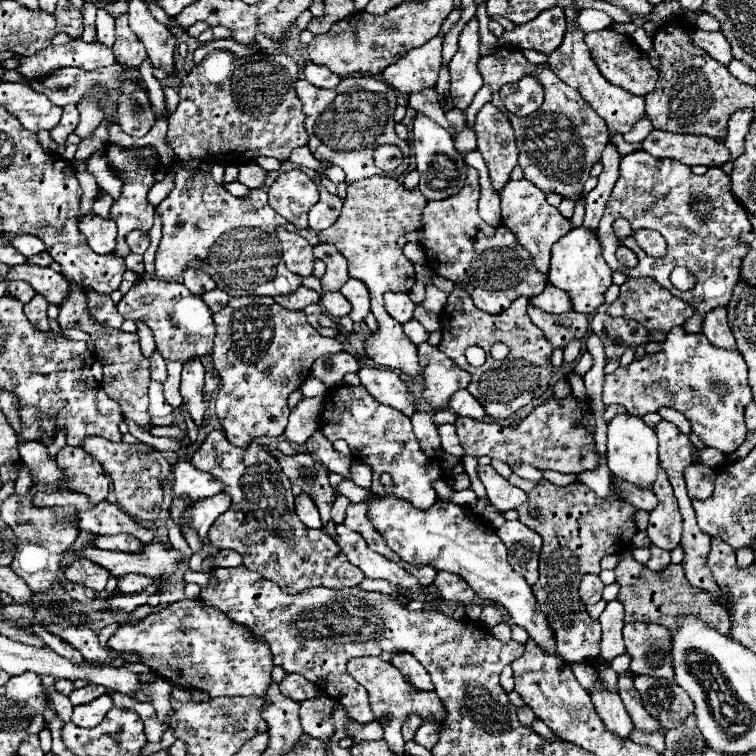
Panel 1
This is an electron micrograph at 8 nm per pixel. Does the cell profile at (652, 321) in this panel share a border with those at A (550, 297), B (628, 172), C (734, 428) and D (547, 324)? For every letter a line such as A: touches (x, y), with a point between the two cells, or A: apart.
A: apart
B: touches (670, 292)
C: touches (674, 327)
D: apart

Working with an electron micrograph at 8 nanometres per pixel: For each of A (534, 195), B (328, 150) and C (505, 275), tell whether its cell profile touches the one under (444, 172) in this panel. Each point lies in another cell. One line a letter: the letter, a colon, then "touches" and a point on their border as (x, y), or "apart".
A: apart
B: touches (410, 149)
C: touches (457, 192)

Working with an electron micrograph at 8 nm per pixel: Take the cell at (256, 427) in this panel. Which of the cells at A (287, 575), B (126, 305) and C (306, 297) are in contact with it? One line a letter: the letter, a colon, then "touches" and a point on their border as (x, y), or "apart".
A: touches (231, 442)
B: touches (214, 335)
C: touches (284, 306)

